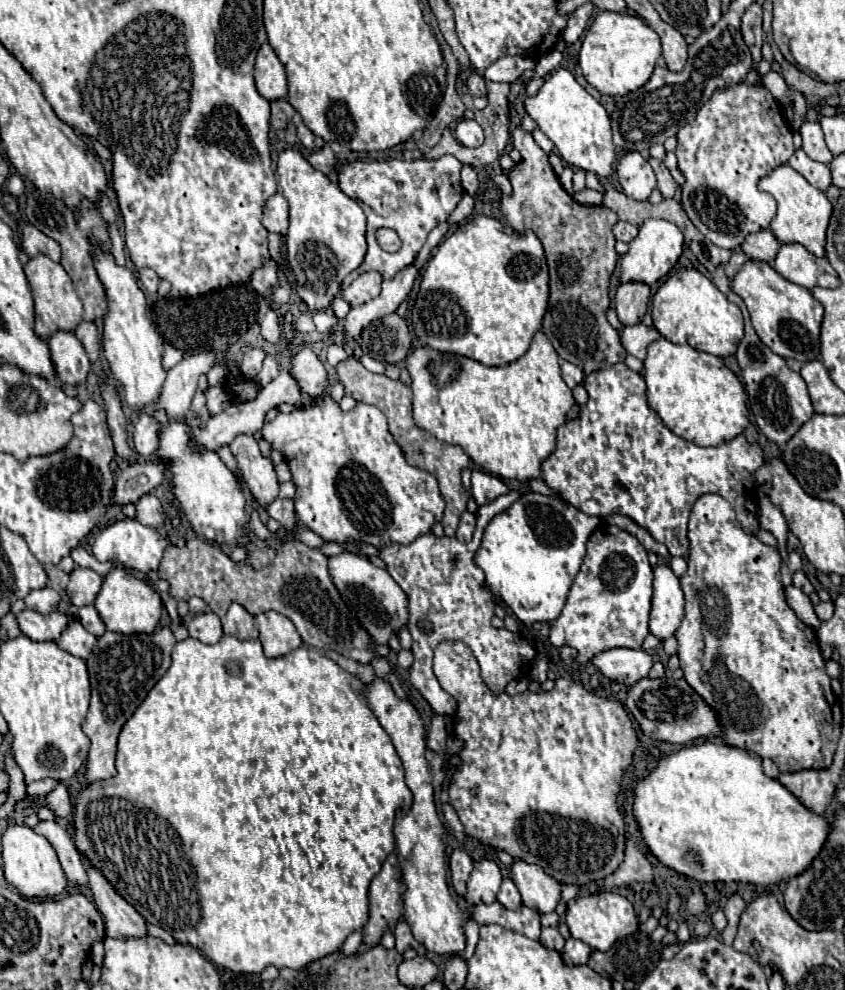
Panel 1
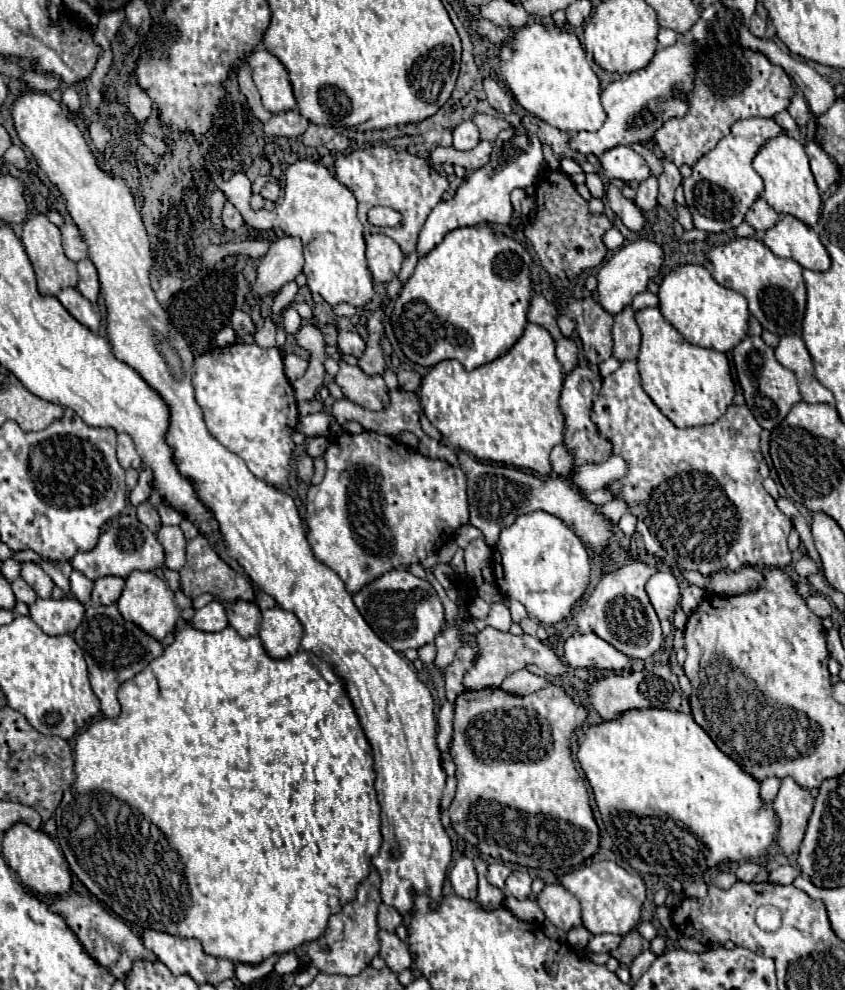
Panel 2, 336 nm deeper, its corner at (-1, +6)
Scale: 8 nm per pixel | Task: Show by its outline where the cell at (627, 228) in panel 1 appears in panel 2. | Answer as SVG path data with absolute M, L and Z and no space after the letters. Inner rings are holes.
M610 182L608 188L606 188L606 198L608 198L608 204L610 208L616 212L618 218L622 218L622 222L634 230L634 232L640 232L644 228L644 218L642 218L642 212L638 212L636 204L628 198L622 196L622 192Z

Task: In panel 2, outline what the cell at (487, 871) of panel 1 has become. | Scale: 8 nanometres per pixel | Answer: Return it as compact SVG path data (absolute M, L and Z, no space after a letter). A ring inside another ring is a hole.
M492 862L492 864L488 864L486 878L488 878L490 884L494 884L494 886L498 886L498 888L504 888L504 882L506 882L506 878L510 876L510 872L512 872L512 870L510 870L506 864L502 864L502 862Z

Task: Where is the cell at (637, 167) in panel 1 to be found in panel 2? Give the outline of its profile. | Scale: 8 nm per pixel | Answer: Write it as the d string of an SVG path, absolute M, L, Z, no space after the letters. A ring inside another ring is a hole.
M616 146L610 148L602 154L602 170L604 174L612 180L612 178L620 178L624 182L642 182L650 176L650 168L646 164L646 160L636 154L630 146Z

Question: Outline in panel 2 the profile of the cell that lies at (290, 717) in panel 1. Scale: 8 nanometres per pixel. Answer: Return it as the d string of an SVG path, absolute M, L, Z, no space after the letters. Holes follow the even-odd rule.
M188 624L176 632L174 642L164 648L162 656L154 658L142 672L118 688L118 700L122 706L118 718L90 722L76 738L76 782L70 788L72 794L64 794L54 816L58 826L56 838L78 880L126 922L144 930L152 928L180 938L196 938L202 942L206 954L230 962L260 964L276 952L292 952L322 936L330 914L339 913L346 902L354 900L356 886L368 876L370 858L378 854L382 842L370 744L344 690L344 682L332 664L306 650L274 660L264 652L258 636L240 638L230 626L222 632L202 632ZM332 897L340 900L340 906L328 906Z

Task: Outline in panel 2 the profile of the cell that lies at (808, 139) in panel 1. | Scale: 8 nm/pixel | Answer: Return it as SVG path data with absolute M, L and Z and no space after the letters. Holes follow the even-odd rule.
M798 90L794 92L794 96L792 96L792 100L790 100L790 104L788 104L786 110L788 110L790 116L796 120L798 126L806 126L806 124L808 124L810 112L808 112L808 104L806 104L802 92L798 92Z

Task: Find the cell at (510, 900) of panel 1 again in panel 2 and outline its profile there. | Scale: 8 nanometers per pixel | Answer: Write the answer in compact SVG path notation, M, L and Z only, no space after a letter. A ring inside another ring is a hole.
M514 870L506 880L506 894L514 896L518 900L524 900L530 896L530 884L532 884L532 878L528 872Z

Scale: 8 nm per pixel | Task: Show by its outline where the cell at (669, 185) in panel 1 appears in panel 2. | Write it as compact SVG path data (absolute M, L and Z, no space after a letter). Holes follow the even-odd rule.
M650 176L648 180L640 182L638 190L636 190L636 198L634 198L634 204L642 210L642 212L650 212L658 206L656 202L656 196L658 196L658 178Z

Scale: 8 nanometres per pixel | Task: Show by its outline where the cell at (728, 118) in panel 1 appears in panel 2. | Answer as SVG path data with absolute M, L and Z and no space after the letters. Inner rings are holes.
M772 118L738 120L732 124L732 132L694 164L692 176L682 180L682 186L686 194L686 208L690 210L698 230L726 232L730 228L738 228L744 222L744 216L754 200L764 194L762 178L752 168L752 160L766 138L774 138L780 132L782 128Z

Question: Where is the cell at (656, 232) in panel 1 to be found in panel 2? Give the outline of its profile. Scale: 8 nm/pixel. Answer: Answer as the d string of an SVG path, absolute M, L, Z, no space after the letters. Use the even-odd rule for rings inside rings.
M636 240L622 250L618 250L598 272L598 302L608 314L620 314L632 304L632 298L646 290L648 282L662 266L662 248L650 240Z

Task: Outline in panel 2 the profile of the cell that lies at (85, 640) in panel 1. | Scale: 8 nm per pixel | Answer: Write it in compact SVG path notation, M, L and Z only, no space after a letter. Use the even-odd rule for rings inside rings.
M36 598L36 602L30 606L30 618L50 636L74 634L76 626L82 622L82 616L84 606L72 598L62 600Z

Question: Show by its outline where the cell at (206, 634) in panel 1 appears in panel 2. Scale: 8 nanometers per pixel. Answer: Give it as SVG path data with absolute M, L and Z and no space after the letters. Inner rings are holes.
M218 600L206 604L204 608L196 610L196 614L194 614L190 624L194 628L202 630L202 632L220 632L220 630L224 630L228 626L224 606Z

